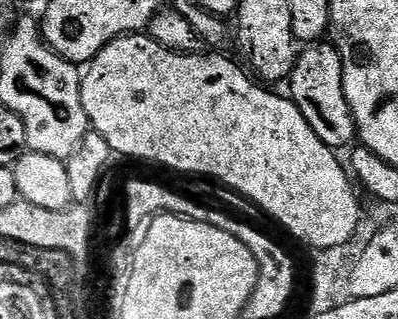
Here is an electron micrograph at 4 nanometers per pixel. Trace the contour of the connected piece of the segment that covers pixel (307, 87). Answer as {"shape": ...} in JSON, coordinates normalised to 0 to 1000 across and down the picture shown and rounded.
{"shape":[[[789,129],[749,169],[746,197],[721,251],[724,273],[739,329],[751,354],[761,354],[761,367],[771,367],[771,392],[791,404],[791,429],[802,429],[802,442],[824,461],[859,467],[867,458],[874,464],[899,433],[897,386],[887,373],[887,345],[872,329],[872,292],[862,279],[857,166],[834,132]]]}

